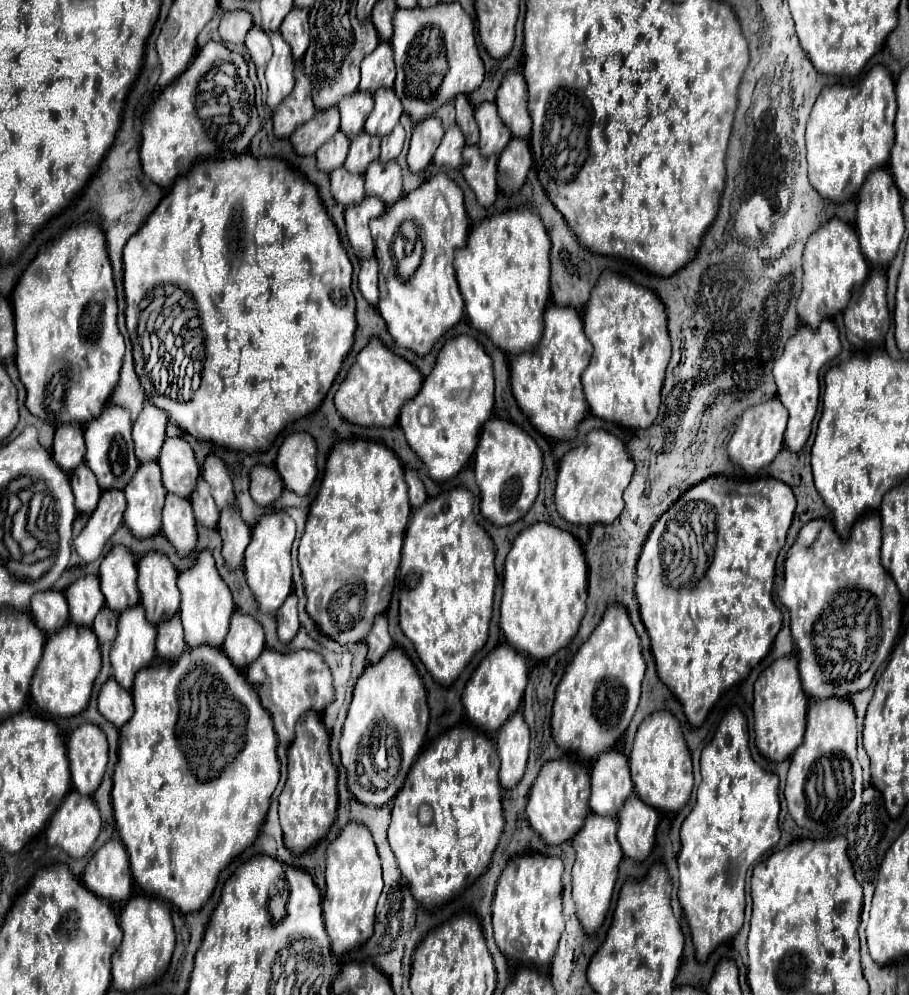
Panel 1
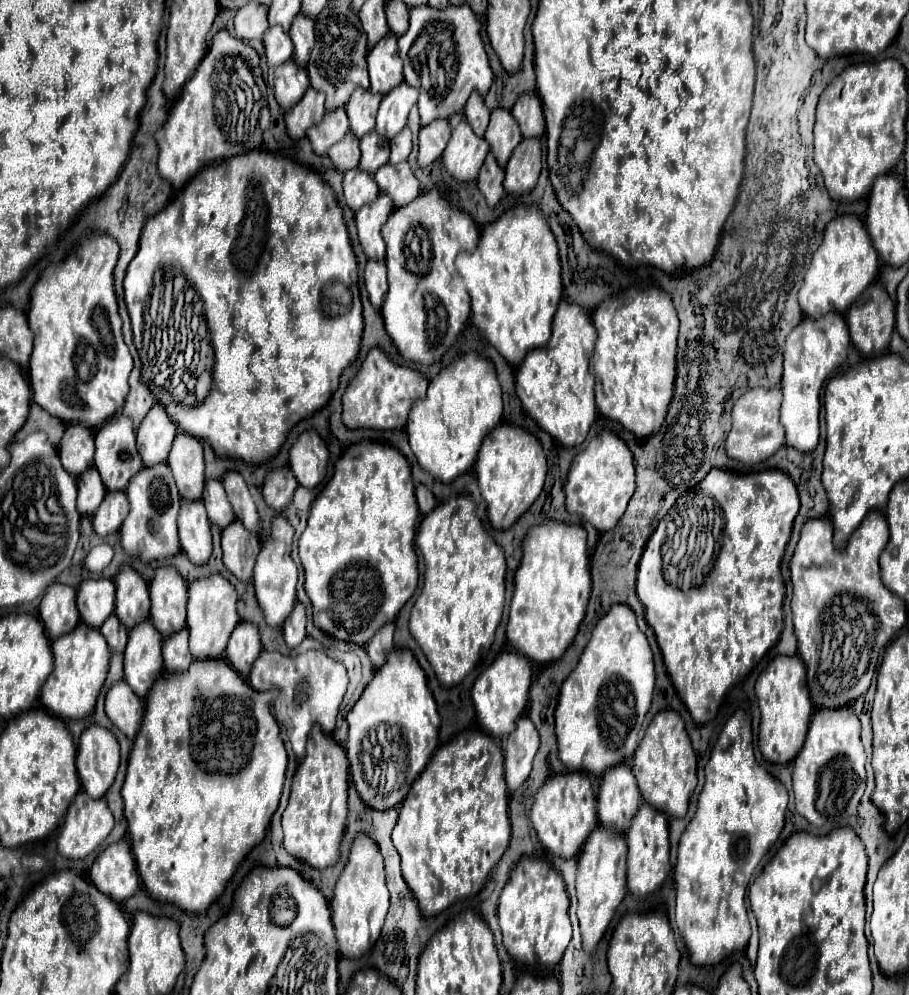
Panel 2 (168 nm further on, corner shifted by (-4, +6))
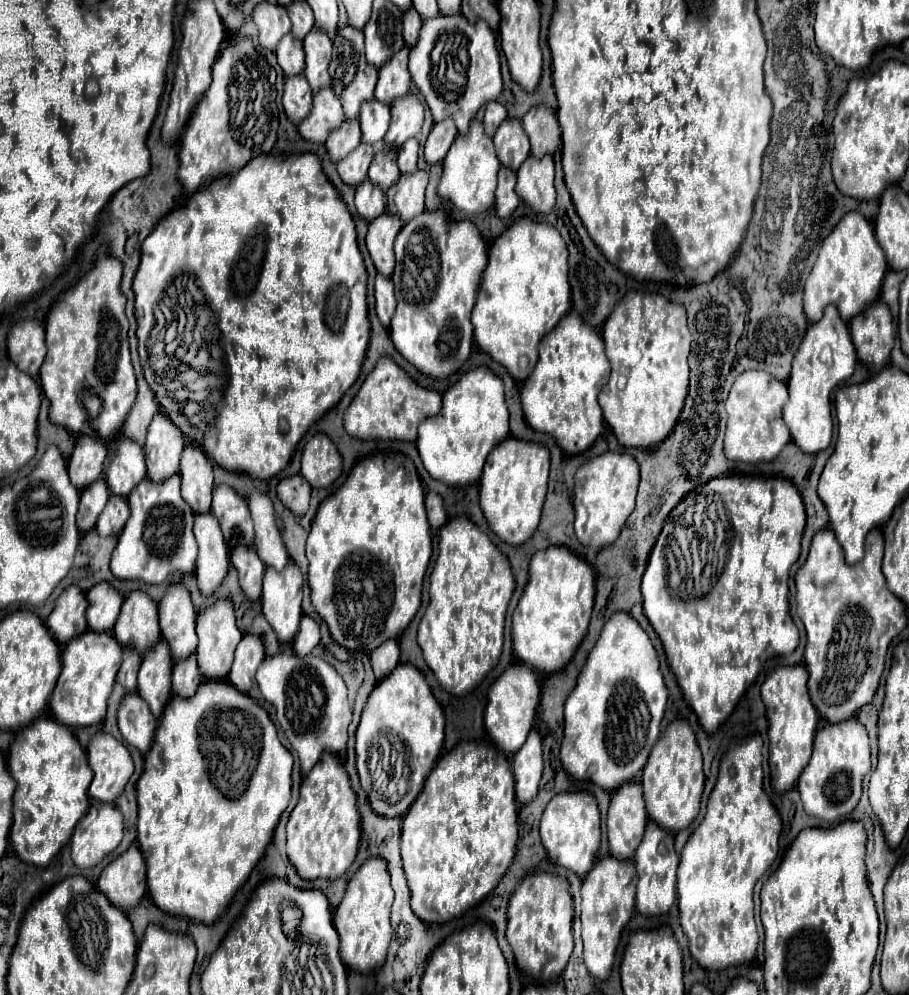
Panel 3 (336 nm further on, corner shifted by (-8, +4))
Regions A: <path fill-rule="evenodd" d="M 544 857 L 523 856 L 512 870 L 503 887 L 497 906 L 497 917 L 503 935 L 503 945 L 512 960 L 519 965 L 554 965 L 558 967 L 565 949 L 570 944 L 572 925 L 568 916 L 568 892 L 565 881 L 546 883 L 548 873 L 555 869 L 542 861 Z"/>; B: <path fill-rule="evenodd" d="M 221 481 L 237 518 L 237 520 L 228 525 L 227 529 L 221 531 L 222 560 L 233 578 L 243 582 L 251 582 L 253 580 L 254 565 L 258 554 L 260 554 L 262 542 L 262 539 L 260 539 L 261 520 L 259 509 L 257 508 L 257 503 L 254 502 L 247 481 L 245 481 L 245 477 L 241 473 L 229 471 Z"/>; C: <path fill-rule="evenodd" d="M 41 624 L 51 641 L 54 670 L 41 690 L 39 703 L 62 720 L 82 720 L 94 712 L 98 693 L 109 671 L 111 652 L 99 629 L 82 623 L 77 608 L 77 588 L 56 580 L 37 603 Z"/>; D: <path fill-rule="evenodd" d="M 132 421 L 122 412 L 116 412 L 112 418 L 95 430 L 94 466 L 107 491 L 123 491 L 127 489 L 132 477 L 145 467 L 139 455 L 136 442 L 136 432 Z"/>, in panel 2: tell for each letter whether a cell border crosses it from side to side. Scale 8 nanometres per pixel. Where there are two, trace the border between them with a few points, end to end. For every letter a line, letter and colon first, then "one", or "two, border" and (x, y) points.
A: one
B: two, border (236, 520), (249, 531), (259, 536)
C: two, border (81, 622), (69, 632), (51, 641)
D: one

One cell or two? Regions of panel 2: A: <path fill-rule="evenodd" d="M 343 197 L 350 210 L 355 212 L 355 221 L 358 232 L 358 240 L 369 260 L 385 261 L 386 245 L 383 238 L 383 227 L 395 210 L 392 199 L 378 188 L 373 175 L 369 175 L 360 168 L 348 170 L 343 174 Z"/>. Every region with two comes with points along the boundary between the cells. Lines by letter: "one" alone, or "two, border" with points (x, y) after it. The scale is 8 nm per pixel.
A: two, border (380, 191), (373, 201), (364, 204), (355, 212)

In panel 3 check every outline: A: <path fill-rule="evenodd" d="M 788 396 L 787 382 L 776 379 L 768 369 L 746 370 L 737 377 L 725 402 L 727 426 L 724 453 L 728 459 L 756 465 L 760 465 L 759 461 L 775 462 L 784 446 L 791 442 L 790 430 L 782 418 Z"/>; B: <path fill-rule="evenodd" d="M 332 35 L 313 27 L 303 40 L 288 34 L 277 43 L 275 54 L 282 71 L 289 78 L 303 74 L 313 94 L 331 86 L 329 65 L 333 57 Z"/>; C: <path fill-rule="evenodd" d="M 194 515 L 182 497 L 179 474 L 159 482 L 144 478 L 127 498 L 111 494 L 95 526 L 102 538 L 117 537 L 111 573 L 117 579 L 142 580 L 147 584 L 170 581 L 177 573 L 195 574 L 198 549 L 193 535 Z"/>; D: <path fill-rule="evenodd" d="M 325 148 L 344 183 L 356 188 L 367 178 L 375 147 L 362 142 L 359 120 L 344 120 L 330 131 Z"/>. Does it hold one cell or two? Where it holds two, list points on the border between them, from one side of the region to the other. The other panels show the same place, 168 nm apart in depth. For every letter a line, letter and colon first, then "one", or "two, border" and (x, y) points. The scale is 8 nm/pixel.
A: one
B: two, border (303, 40), (304, 57), (303, 73)
C: two, border (127, 498), (130, 513), (118, 536)
D: two, border (361, 141), (358, 146), (335, 162)

